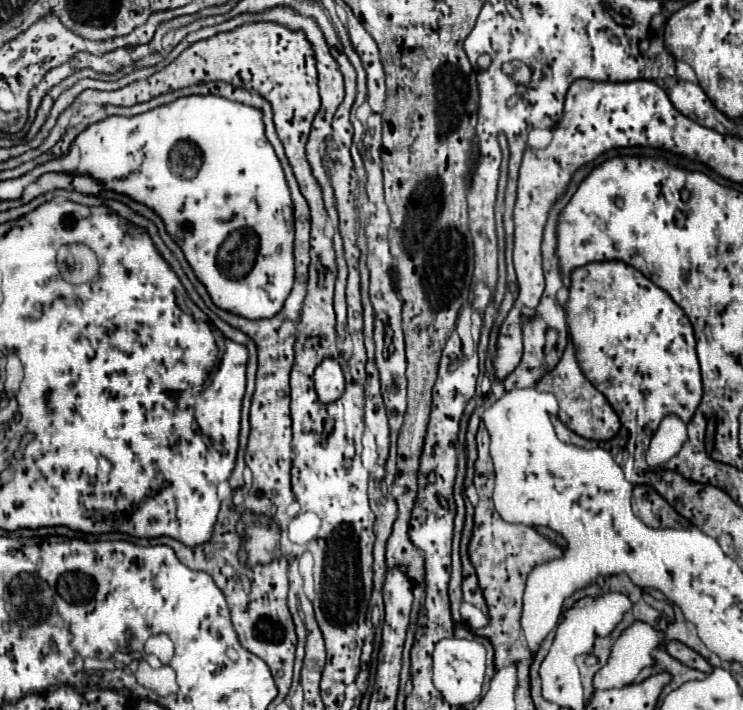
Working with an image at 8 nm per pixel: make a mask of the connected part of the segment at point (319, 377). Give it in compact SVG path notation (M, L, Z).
M324 358L314 372L314 384L324 404L338 400L344 392L344 372L340 362L336 358Z

